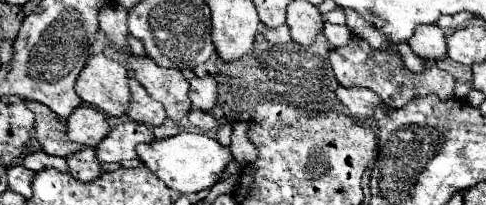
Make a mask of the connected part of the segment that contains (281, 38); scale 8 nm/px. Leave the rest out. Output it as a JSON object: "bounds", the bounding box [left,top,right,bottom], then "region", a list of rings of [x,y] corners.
{"bounds":[260,24,292,44],"region":[[[282,24],[282,26],[276,26],[276,28],[268,28],[268,26],[260,26],[260,32],[262,32],[262,36],[268,40],[268,42],[272,42],[272,44],[280,44],[280,42],[292,42],[292,38],[290,38],[290,30],[288,30],[288,26],[286,24]]]}

